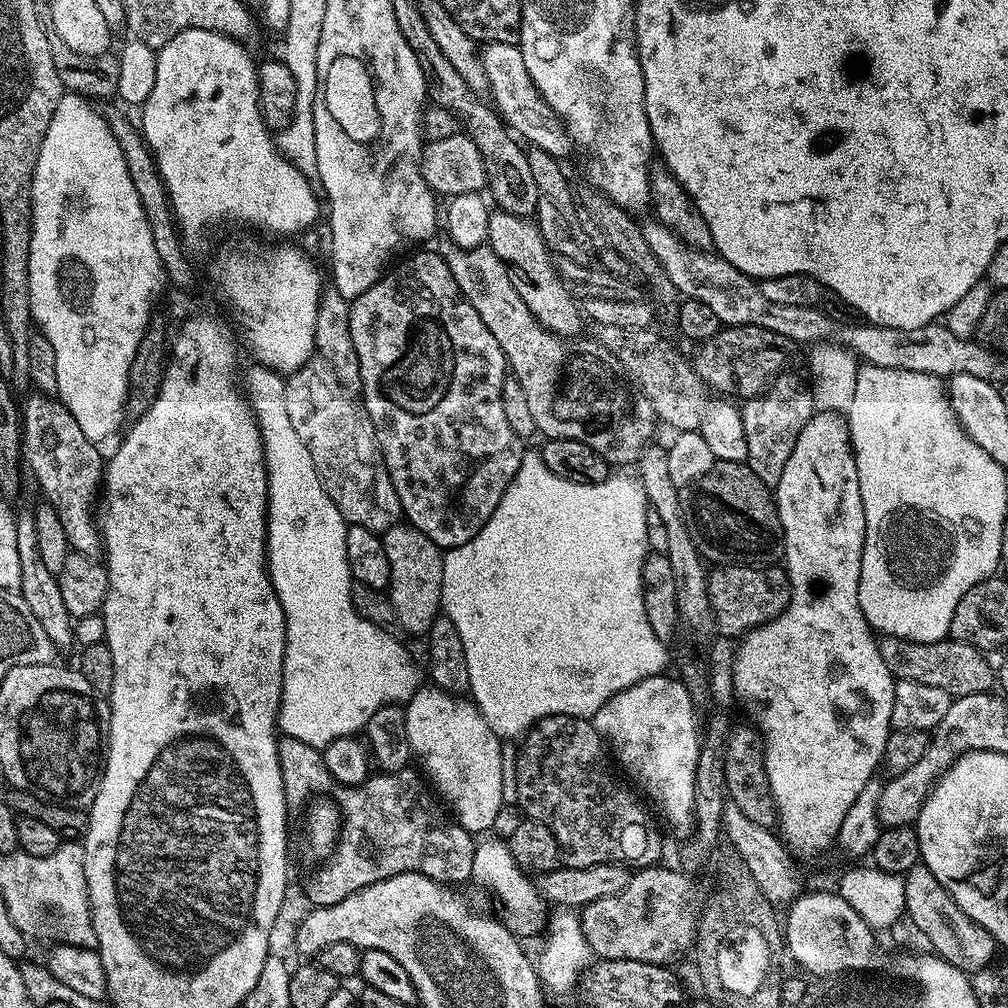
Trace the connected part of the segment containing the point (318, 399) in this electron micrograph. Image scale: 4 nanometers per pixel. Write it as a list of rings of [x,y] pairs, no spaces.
[[[313,358],[285,379],[286,410],[290,414],[290,423],[294,430],[306,442],[306,450],[310,450],[310,458],[314,458],[314,466],[320,475],[326,494],[338,506],[342,518],[349,524],[366,526],[366,530],[383,533],[395,524],[401,523],[402,513],[398,494],[390,482],[390,474],[384,465],[380,448],[376,445],[376,431],[372,425],[370,414],[363,403],[356,400],[350,389],[334,374],[334,370],[325,360]]]

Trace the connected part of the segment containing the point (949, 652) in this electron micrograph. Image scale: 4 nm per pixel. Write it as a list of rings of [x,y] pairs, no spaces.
[[[883,635],[879,639],[879,652],[893,679],[923,682],[926,686],[938,686],[952,697],[992,692],[994,688],[994,668],[988,665],[983,651],[961,640],[945,638],[938,642],[914,642],[897,636]]]

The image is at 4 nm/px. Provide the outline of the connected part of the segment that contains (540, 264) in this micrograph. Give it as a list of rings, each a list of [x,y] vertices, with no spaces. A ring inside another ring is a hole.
[[[492,210],[488,213],[487,247],[502,258],[508,267],[510,282],[518,290],[518,298],[526,302],[526,310],[534,314],[541,326],[559,336],[579,337],[586,325],[586,317],[571,288],[564,283],[553,253],[548,251],[546,242],[540,233],[540,227],[531,219],[515,216],[510,212]]]

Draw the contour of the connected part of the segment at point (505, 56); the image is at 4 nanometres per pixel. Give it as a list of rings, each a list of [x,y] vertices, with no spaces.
[[[490,44],[483,49],[482,55],[488,92],[493,100],[491,103],[505,125],[521,141],[529,140],[527,143],[531,147],[546,150],[546,154],[550,154],[555,160],[567,161],[567,156],[571,154],[572,148],[574,149],[572,135],[560,115],[542,98],[538,86],[534,86],[519,47],[516,44]]]

